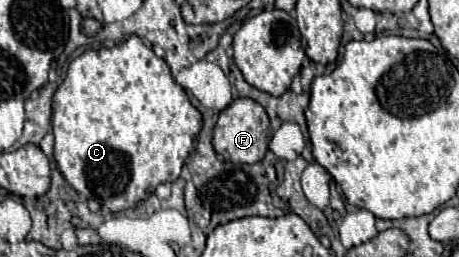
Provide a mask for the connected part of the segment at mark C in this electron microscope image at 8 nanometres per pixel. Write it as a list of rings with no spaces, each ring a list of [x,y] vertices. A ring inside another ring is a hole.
[[[130,35],[126,41],[122,41],[120,45],[114,45],[110,49],[90,49],[86,53],[82,53],[80,57],[76,57],[70,65],[68,65],[68,73],[66,79],[58,85],[56,93],[54,93],[54,103],[52,103],[52,133],[54,133],[54,159],[58,163],[58,169],[62,171],[64,179],[86,199],[96,199],[102,207],[110,209],[112,213],[124,211],[128,207],[134,207],[138,201],[146,199],[150,191],[154,191],[160,183],[166,181],[176,181],[180,177],[180,169],[186,161],[186,157],[190,155],[190,151],[194,149],[194,141],[198,137],[202,129],[202,115],[200,111],[190,103],[188,95],[184,93],[184,89],[172,79],[170,75],[170,67],[166,65],[164,59],[158,59],[152,51],[150,45],[146,45],[138,35]]]

